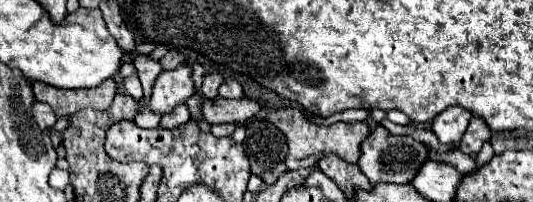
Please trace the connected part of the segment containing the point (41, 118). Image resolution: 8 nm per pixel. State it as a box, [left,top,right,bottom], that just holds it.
[32,102,56,130]

